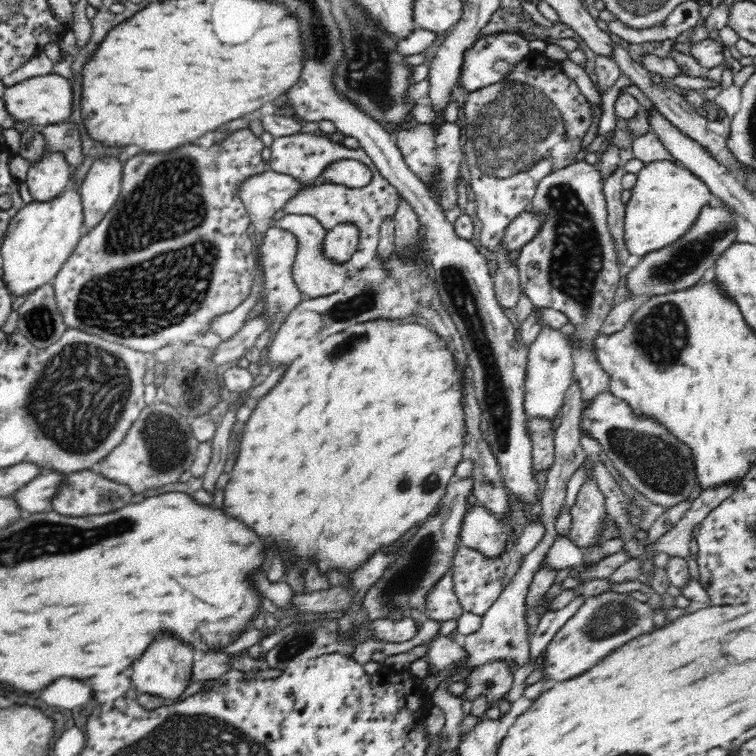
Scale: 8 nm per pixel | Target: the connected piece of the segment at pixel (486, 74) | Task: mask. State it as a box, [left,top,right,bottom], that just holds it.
[457,31,530,92]

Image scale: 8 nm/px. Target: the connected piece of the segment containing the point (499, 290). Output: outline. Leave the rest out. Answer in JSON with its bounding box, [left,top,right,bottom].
[492,252,521,310]

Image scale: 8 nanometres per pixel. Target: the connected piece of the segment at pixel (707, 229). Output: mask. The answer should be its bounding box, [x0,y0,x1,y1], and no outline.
[623,202,742,301]

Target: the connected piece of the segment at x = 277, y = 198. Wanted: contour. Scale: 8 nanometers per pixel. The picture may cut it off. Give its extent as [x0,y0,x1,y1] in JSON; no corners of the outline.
[236,170,301,241]

